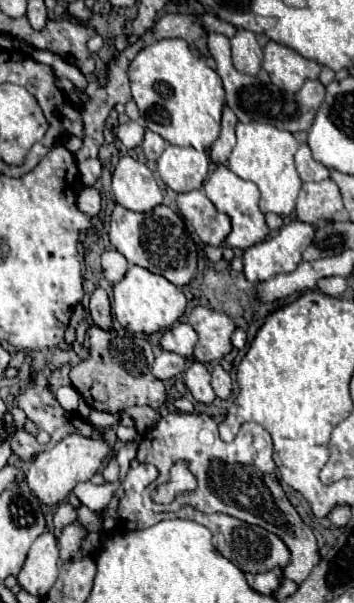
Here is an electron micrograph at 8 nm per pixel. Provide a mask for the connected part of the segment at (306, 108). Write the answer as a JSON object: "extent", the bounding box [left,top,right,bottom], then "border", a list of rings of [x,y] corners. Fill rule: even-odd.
{"extent":[208,33,324,133],"border":[[[210,33],[208,35],[208,49],[210,55],[216,61],[216,73],[220,75],[222,83],[224,83],[224,91],[226,91],[226,105],[236,113],[238,121],[248,123],[248,121],[260,121],[260,123],[272,123],[278,129],[290,131],[290,133],[298,133],[298,131],[308,131],[314,115],[318,111],[318,107],[324,101],[324,85],[314,79],[314,81],[306,81],[302,85],[302,89],[294,95],[284,93],[282,89],[278,89],[276,85],[264,85],[258,77],[250,77],[244,73],[238,73],[232,65],[232,57],[230,57],[230,39],[226,35],[220,33]]]}

